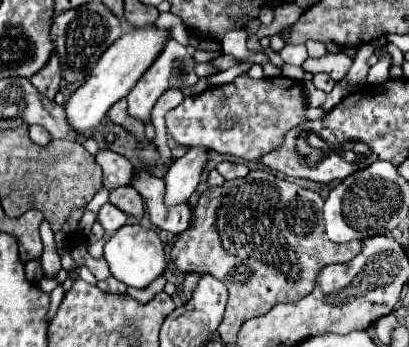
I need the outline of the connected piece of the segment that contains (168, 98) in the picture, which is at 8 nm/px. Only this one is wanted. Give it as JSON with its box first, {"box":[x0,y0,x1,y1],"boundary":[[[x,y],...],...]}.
{"box":[152,89,184,169],"boundary":[[[168,89],[168,91],[162,93],[162,97],[158,99],[158,103],[156,103],[154,109],[152,109],[152,125],[154,125],[155,128],[155,138],[153,142],[160,153],[162,165],[164,165],[166,169],[170,166],[169,160],[172,158],[172,153],[168,146],[164,115],[166,115],[170,109],[174,109],[182,99],[184,99],[184,95],[182,95],[178,89]]]}

